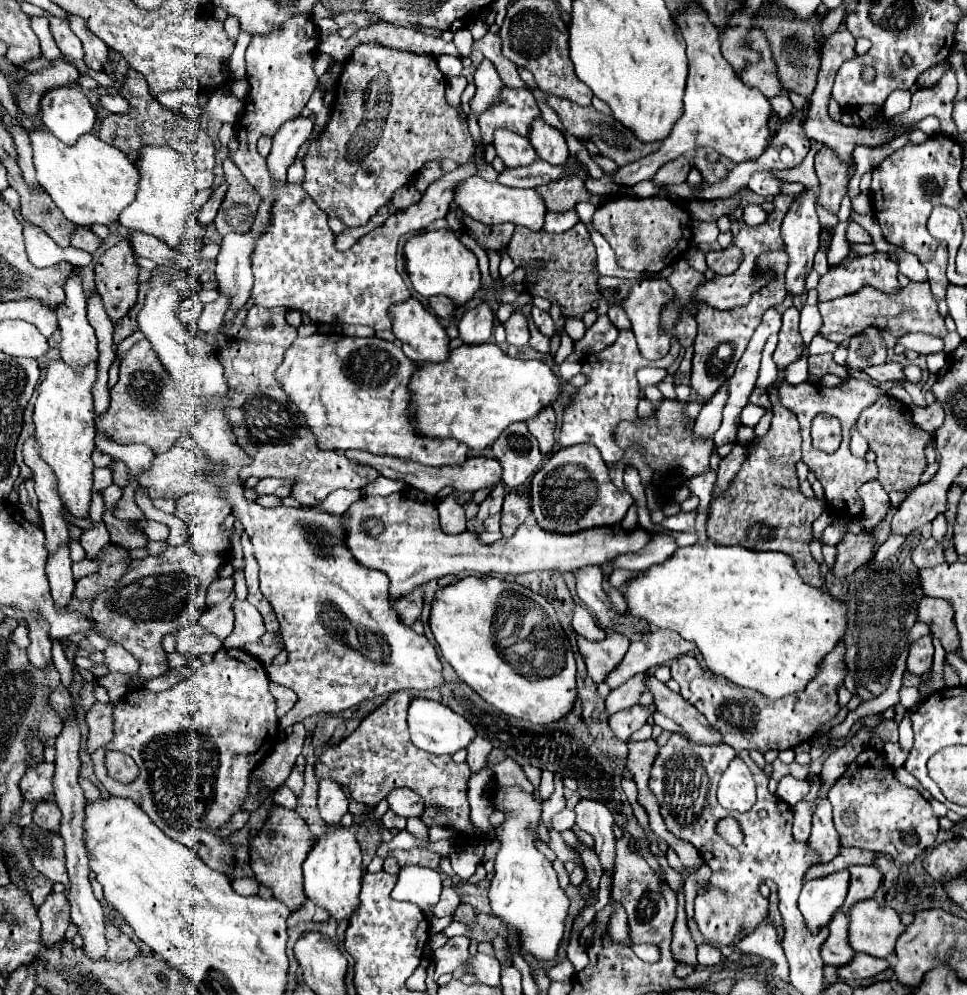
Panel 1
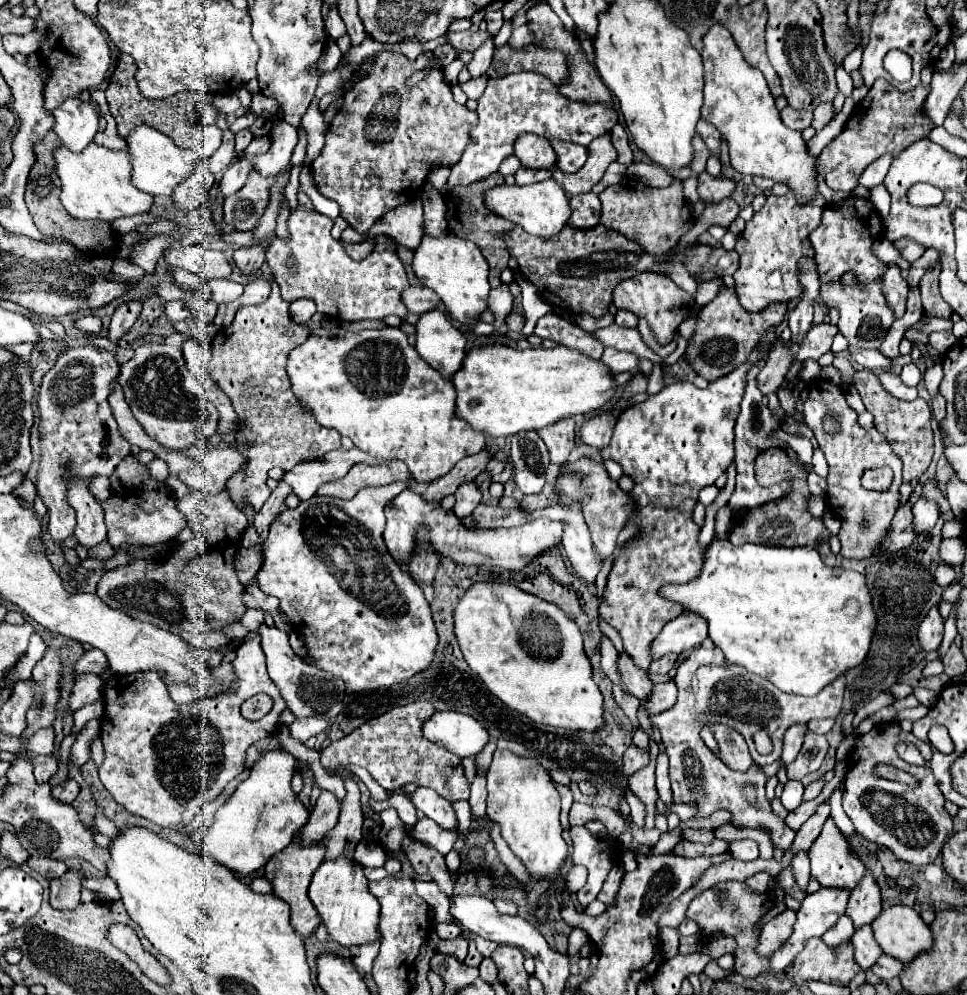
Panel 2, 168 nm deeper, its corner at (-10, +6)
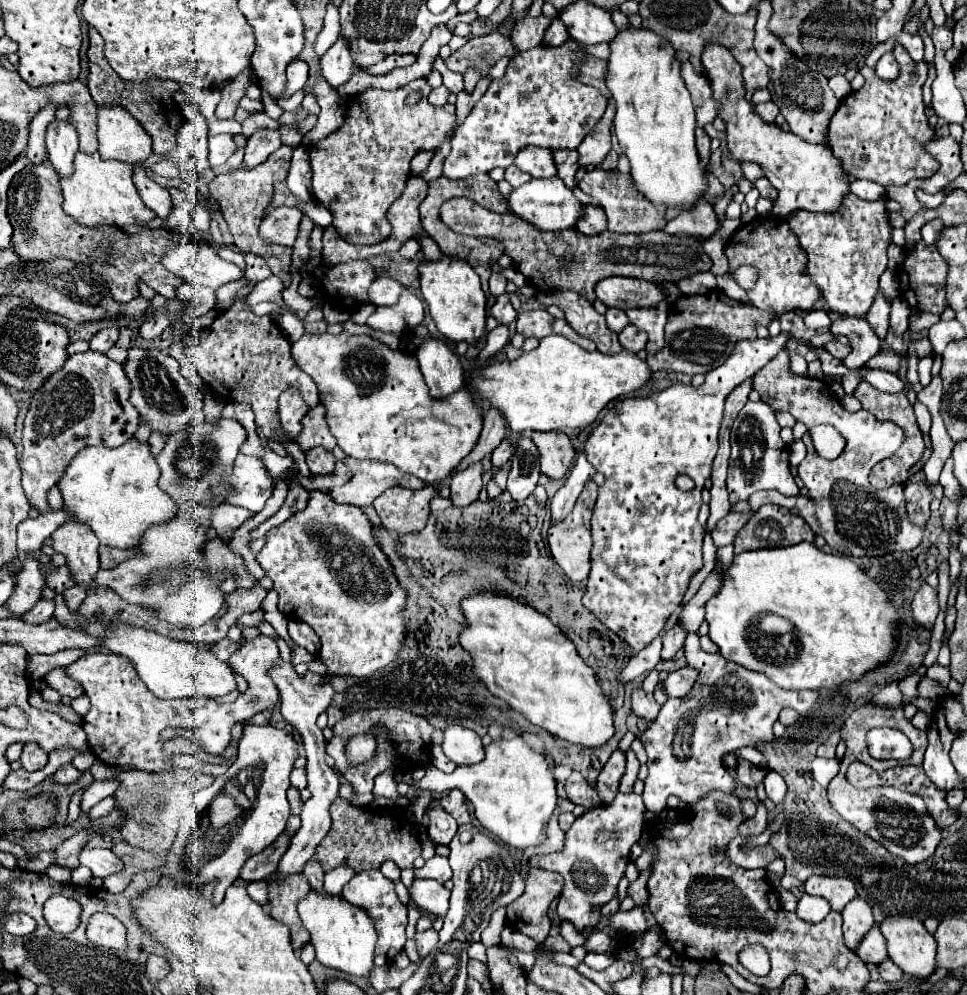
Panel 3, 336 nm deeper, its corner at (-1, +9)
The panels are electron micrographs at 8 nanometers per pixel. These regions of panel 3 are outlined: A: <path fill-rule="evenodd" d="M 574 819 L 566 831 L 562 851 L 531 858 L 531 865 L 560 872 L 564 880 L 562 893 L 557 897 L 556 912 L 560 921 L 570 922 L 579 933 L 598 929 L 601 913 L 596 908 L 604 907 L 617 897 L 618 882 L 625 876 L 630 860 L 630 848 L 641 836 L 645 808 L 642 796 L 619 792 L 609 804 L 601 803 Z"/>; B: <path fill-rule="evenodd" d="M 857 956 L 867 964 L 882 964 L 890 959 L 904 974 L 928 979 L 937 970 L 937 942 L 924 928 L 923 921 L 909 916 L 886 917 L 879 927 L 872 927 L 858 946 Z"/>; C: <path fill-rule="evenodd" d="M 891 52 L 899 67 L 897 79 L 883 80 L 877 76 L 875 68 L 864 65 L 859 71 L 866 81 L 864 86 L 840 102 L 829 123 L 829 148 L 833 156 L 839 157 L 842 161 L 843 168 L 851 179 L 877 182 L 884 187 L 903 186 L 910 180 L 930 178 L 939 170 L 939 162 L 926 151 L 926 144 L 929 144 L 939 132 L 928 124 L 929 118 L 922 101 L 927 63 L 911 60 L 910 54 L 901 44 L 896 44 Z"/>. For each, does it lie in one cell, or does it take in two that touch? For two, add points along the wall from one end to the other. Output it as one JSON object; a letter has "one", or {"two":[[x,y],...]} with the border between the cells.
{"A":"one","B":{"two":[[879,927],[885,943],[889,958]]},"C":"one"}

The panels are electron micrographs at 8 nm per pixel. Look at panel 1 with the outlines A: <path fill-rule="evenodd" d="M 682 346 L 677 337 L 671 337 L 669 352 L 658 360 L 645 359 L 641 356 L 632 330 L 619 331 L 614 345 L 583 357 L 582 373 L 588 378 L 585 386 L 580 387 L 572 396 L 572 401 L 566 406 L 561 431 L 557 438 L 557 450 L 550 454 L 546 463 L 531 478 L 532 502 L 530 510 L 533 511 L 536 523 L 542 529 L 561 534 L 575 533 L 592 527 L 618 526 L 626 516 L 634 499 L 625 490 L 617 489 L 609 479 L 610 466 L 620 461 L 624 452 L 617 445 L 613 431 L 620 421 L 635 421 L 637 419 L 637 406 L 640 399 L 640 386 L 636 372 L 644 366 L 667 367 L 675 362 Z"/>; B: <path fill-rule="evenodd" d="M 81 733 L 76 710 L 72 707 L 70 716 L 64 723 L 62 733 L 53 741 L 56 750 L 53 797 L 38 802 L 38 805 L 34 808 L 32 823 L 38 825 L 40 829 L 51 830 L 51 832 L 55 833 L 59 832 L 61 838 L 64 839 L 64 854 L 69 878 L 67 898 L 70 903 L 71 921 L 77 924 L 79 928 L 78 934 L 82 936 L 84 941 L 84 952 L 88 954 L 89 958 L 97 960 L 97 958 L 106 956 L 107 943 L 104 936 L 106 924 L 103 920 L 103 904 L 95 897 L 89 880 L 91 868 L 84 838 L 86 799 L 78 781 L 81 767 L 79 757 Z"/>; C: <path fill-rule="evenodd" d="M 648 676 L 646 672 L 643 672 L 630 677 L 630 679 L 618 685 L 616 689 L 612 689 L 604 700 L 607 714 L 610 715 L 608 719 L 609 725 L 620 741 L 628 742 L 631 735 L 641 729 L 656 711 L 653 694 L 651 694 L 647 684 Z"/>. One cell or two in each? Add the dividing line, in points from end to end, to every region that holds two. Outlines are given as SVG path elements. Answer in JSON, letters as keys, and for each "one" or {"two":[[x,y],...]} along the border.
{"A":{"two":[[557,447],[580,443],[591,444],[597,450],[601,459],[609,466]]},"B":{"two":[[53,797],[61,813],[59,831]]},"C":{"two":[[653,704],[633,704],[617,710],[610,716]]}}

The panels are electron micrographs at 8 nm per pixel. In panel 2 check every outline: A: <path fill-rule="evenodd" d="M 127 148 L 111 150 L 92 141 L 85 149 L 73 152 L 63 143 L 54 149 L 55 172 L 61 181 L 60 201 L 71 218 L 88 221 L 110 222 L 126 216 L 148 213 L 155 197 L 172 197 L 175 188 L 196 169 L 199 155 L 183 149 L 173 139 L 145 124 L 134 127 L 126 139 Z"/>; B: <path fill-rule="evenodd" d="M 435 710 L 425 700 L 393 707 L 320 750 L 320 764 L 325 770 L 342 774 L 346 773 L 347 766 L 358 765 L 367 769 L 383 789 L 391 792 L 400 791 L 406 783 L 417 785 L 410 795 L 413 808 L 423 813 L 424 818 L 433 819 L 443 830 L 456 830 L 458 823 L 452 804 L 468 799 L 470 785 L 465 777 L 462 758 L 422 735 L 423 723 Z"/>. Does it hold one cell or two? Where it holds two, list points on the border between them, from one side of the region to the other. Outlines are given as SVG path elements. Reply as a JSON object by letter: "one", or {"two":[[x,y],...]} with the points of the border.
{"A":{"two":[[127,148],[131,164],[130,180],[153,198]]},"B":{"two":[[417,786],[428,786],[452,803]]}}

